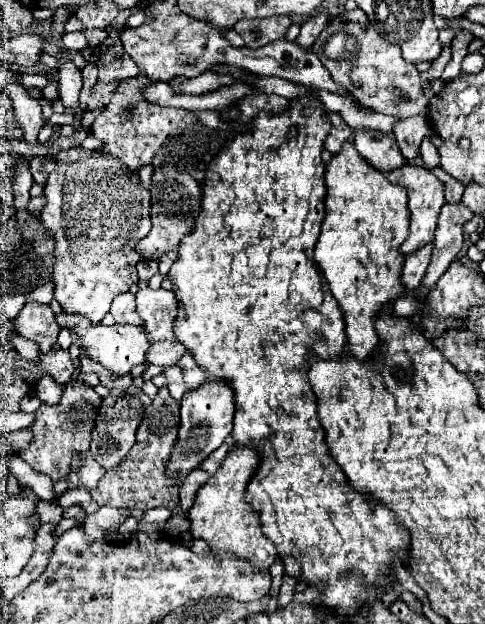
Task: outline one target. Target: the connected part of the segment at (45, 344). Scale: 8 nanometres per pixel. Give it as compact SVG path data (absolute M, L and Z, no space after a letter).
M26 302L16 316L16 332L28 340L34 340L44 354L56 344L60 328L56 328L54 312L48 304Z

